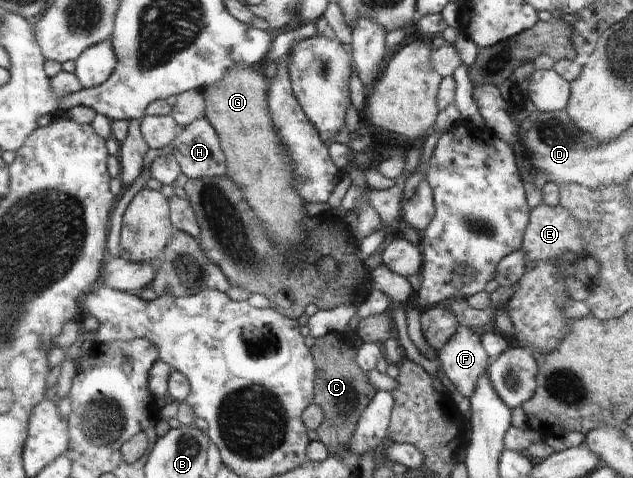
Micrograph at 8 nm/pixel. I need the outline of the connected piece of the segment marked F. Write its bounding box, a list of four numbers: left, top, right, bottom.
[437,326,491,397]

